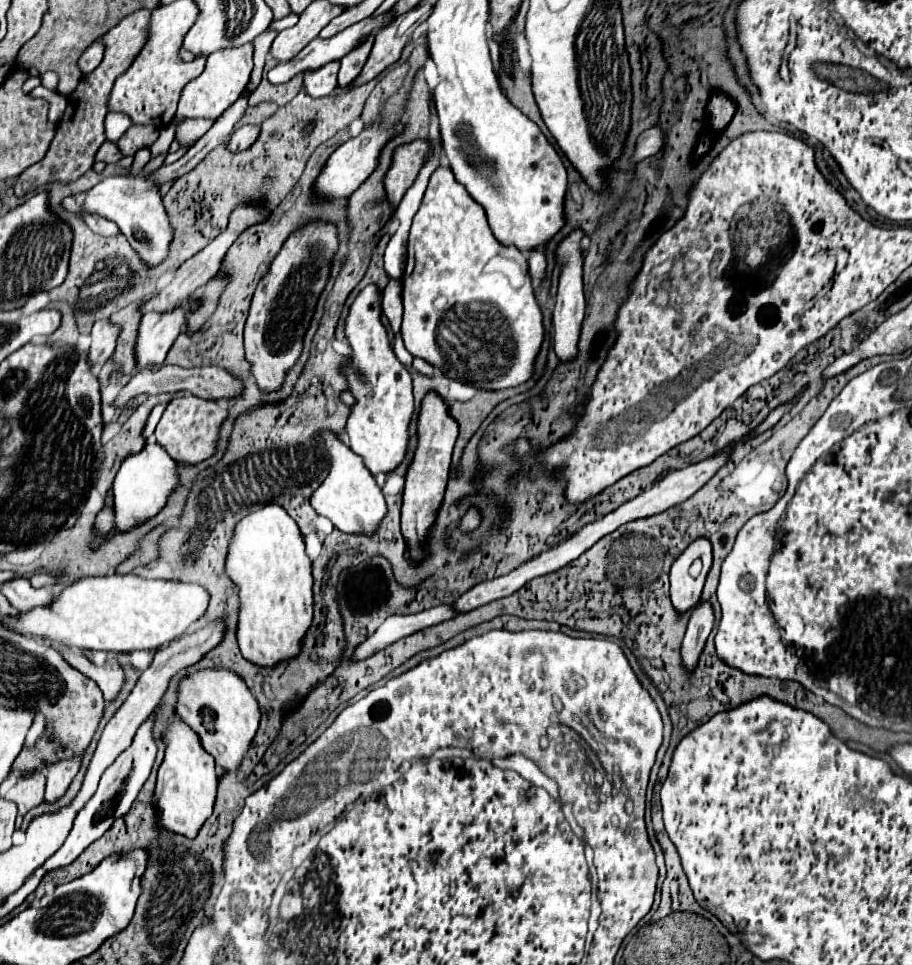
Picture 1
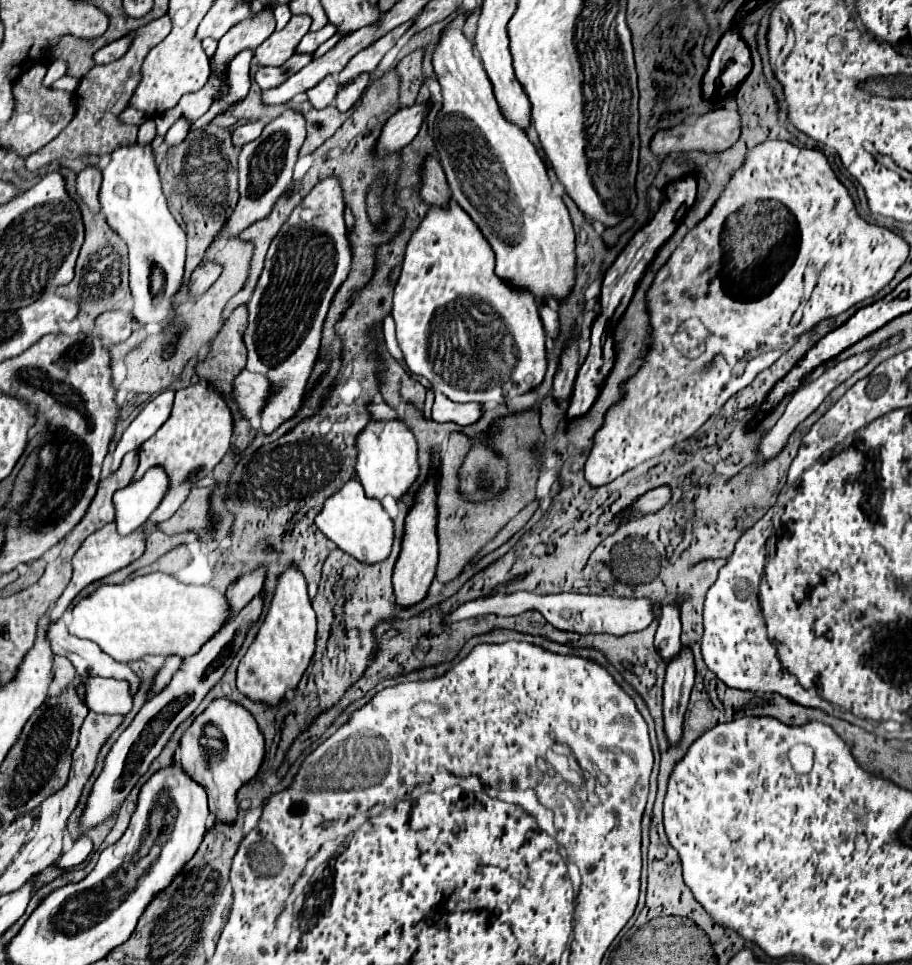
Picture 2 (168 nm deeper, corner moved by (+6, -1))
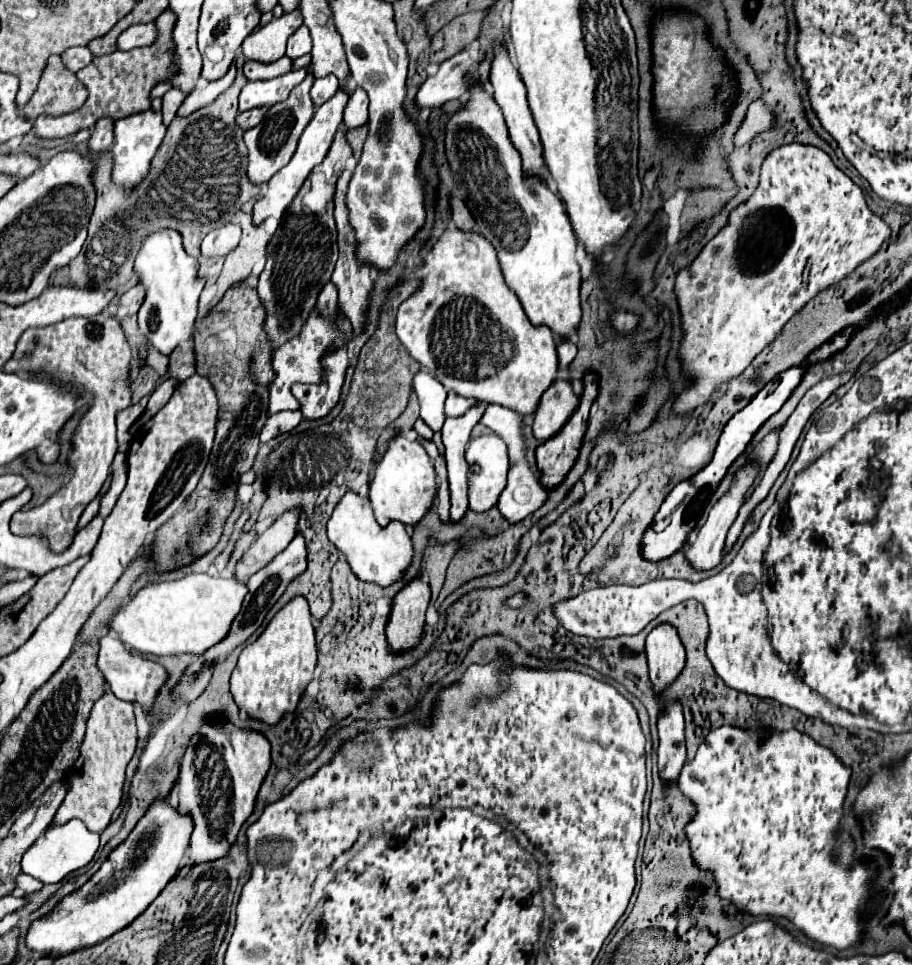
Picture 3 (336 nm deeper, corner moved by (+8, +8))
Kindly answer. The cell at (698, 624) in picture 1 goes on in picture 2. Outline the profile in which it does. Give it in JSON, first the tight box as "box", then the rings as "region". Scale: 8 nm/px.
{"box":[663,649,695,747],"region":[[[683,649],[667,665],[665,685],[663,685],[663,723],[665,735],[673,747],[679,745],[683,735],[683,717],[689,703],[689,693],[693,689],[695,665],[689,649]]]}

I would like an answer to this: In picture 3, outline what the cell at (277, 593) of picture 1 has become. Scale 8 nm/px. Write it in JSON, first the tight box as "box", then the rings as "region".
{"box":[231,596,317,724],"region":[[[295,596],[273,616],[263,634],[243,648],[231,674],[231,694],[237,706],[249,716],[275,724],[283,712],[295,710],[301,690],[313,680],[315,666],[317,640],[309,604],[303,596]]]}

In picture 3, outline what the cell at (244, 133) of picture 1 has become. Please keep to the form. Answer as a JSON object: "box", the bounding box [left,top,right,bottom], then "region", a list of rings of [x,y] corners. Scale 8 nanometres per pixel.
{"box":[235,106,267,130],"region":[[[261,106],[261,108],[253,108],[253,110],[247,110],[247,112],[239,112],[239,114],[237,114],[237,118],[235,118],[235,122],[237,122],[237,126],[239,126],[239,128],[249,130],[249,128],[257,126],[257,124],[263,120],[265,112],[267,112],[267,108],[265,108],[265,106]]]}

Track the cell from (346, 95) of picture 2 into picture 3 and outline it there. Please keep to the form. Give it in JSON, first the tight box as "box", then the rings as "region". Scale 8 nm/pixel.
{"box":[345,88,367,128],"region":[[[355,88],[353,94],[349,96],[349,102],[345,106],[345,124],[347,128],[357,128],[359,124],[367,122],[367,92],[363,88]]]}

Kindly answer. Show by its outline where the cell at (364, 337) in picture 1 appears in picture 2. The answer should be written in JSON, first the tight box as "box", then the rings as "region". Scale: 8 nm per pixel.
{"box":[357,421,419,501],"region":[[[401,421],[369,423],[357,437],[357,449],[359,449],[357,477],[365,489],[365,495],[379,501],[385,495],[391,495],[395,501],[401,501],[401,497],[419,477],[417,443],[413,433],[405,427],[405,423]]]}

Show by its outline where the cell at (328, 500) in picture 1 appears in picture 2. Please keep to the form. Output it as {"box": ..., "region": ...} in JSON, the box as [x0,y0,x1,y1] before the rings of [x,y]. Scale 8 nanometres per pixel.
{"box":[315,479,393,565],"region":[[[351,479],[349,483],[345,483],[341,491],[337,491],[335,495],[331,495],[325,501],[323,511],[315,519],[315,525],[341,551],[345,551],[347,555],[351,555],[357,561],[367,563],[367,565],[385,561],[393,547],[391,517],[387,515],[387,511],[383,509],[383,505],[377,499],[367,499],[367,495],[363,493],[363,487],[359,485],[357,479]]]}

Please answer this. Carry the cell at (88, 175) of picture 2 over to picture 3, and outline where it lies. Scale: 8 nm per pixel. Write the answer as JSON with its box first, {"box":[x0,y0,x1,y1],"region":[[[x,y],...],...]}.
{"box":[89,120,113,154],"region":[[[99,120],[93,128],[93,134],[89,138],[89,152],[99,154],[99,152],[109,152],[113,142],[113,124],[111,120]]]}

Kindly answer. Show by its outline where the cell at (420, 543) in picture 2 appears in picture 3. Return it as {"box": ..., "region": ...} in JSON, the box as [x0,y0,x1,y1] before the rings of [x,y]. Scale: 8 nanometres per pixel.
{"box":[387,576,431,652],"region":[[[415,576],[393,598],[391,618],[387,624],[387,640],[395,652],[409,650],[419,642],[425,626],[425,610],[429,604],[431,588],[423,576]]]}

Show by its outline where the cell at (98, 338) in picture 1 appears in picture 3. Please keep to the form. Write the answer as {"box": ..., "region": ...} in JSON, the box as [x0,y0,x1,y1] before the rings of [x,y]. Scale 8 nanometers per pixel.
{"box":[119,286,143,316],"region":[[[133,286],[131,290],[127,290],[121,298],[119,298],[119,304],[127,310],[127,316],[135,316],[139,306],[141,306],[141,300],[143,300],[143,290],[141,286]]]}

